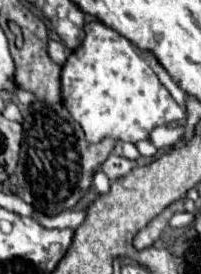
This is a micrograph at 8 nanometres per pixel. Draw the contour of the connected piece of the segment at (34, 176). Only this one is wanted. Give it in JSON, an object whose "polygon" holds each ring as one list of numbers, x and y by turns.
{"polygon":[[34,101,28,109,28,115,24,117,22,127,24,127,24,141,22,141,20,161,18,161,18,169,16,169,16,177,22,187,22,199,26,203,36,205,42,211,48,211,48,215,74,207,80,201,80,197,88,191,88,187,92,185,92,171,96,171,106,161,106,157,112,153,116,141,102,139,100,143,88,143,82,127,72,119,72,115,68,113,68,109,62,103,54,103,52,107,48,107,48,103]]}

